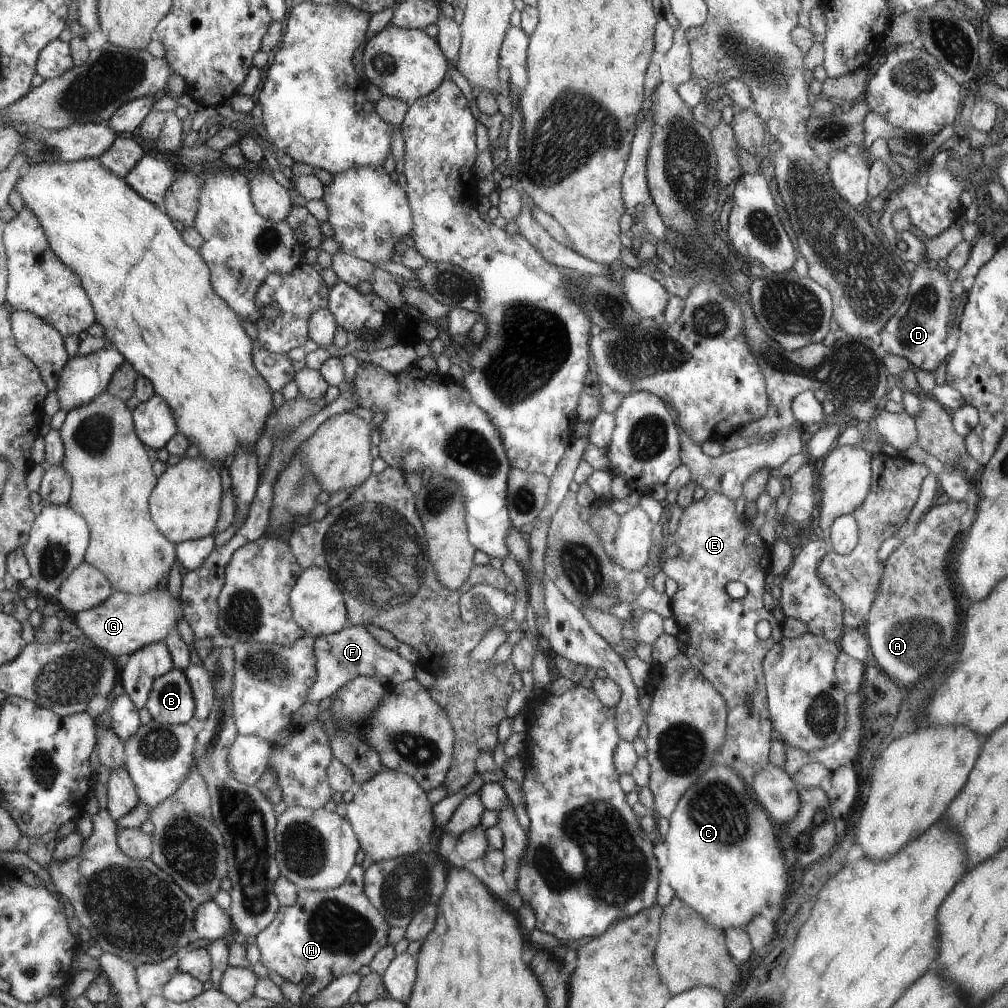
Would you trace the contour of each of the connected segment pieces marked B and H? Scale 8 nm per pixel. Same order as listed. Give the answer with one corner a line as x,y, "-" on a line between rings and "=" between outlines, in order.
174,668
155,682
146,708
164,725
182,725
195,716
196,700
190,678
=
355,865
350,877
339,888
328,891
302,889
297,902
290,907
281,907
275,920
256,937
256,944
261,952
260,962
270,971
276,972
293,983
298,983
311,976
312,982
303,991
301,1004
309,1006
312,998
343,975
359,972
376,957
376,954
389,944
390,923
386,916
371,902
365,894
366,870

